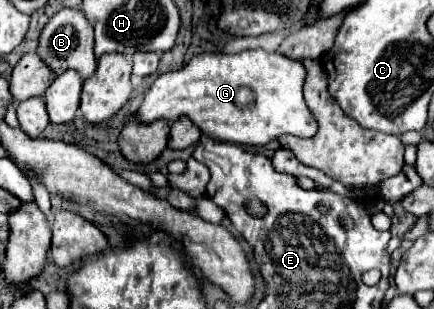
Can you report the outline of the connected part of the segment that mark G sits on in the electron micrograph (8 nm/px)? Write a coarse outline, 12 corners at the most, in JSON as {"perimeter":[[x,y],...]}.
{"perimeter":[[203,52],[161,74],[135,120],[213,140],[309,138],[303,64]]}

